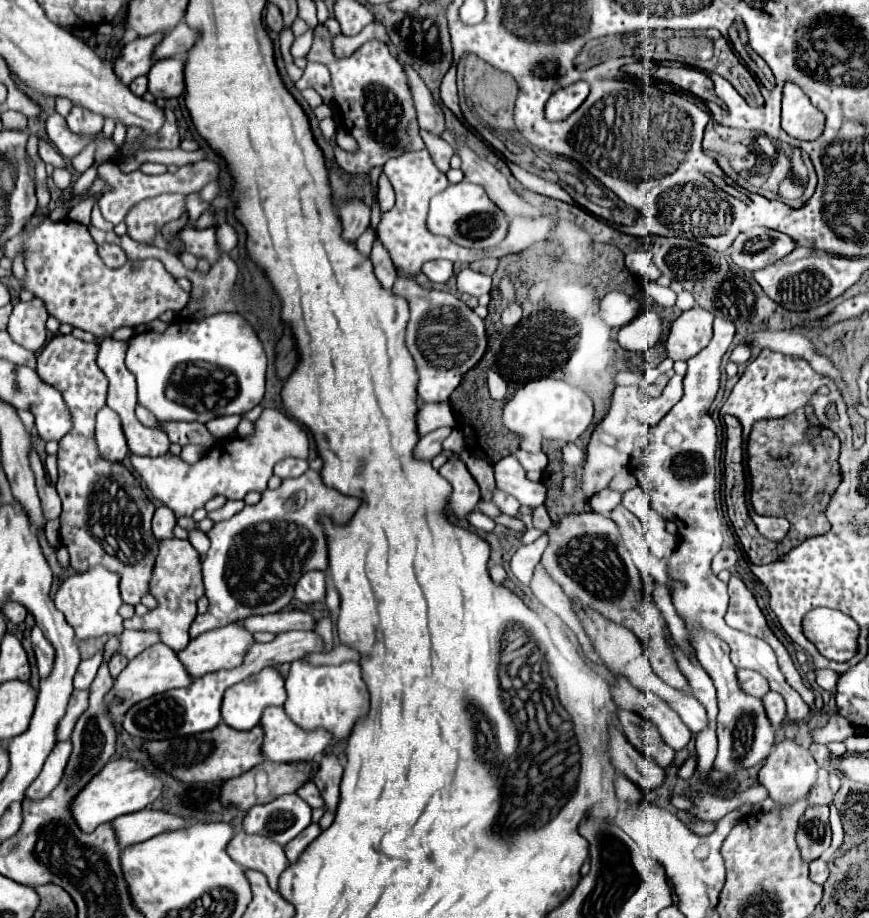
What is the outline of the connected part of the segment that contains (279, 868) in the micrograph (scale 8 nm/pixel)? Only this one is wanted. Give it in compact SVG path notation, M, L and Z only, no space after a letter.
M243 829L235 831L235 837L227 843L227 855L245 869L261 871L267 877L271 889L277 889L279 875L289 865L279 843L263 835L249 835Z

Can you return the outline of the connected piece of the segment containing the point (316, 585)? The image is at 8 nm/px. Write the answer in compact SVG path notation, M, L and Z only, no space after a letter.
M309 571L295 585L295 599L303 605L313 605L325 599L325 573Z

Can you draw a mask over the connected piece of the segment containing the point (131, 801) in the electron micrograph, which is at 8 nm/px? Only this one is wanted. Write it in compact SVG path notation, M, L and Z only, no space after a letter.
M117 759L117 761L109 761L83 787L83 791L77 793L77 797L71 801L71 815L75 823L79 825L79 829L83 829L83 833L91 833L101 823L111 823L119 815L127 815L127 813L145 809L159 795L161 795L161 781L155 775L145 773L139 767L139 763L131 759Z

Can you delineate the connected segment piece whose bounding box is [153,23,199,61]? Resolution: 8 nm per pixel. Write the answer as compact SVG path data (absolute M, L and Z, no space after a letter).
M179 23L175 29L171 29L163 39L155 45L153 57L155 61L159 59L169 59L169 57L185 57L191 45L197 41L199 33L187 27L185 23Z

